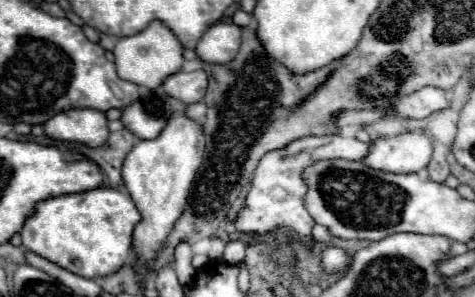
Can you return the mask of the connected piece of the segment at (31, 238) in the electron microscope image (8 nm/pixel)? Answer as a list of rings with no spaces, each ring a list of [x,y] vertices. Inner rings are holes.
[[[95,188],[39,202],[35,214],[27,218],[23,226],[21,238],[29,252],[47,258],[77,276],[111,276],[125,266],[125,260],[133,252],[133,230],[139,220],[139,210],[127,192]]]

